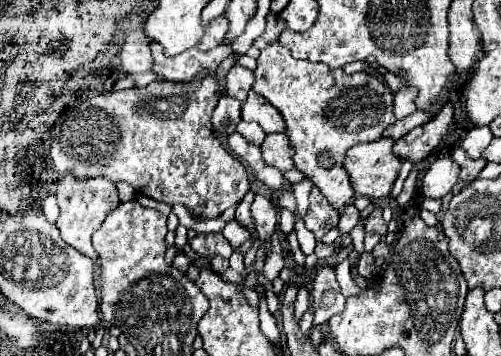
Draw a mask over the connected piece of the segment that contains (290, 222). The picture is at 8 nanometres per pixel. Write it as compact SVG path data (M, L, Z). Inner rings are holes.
M281 209L279 229L281 229L283 233L291 233L291 231L293 231L293 225L295 225L295 215L293 215L293 211L289 211L289 209Z

